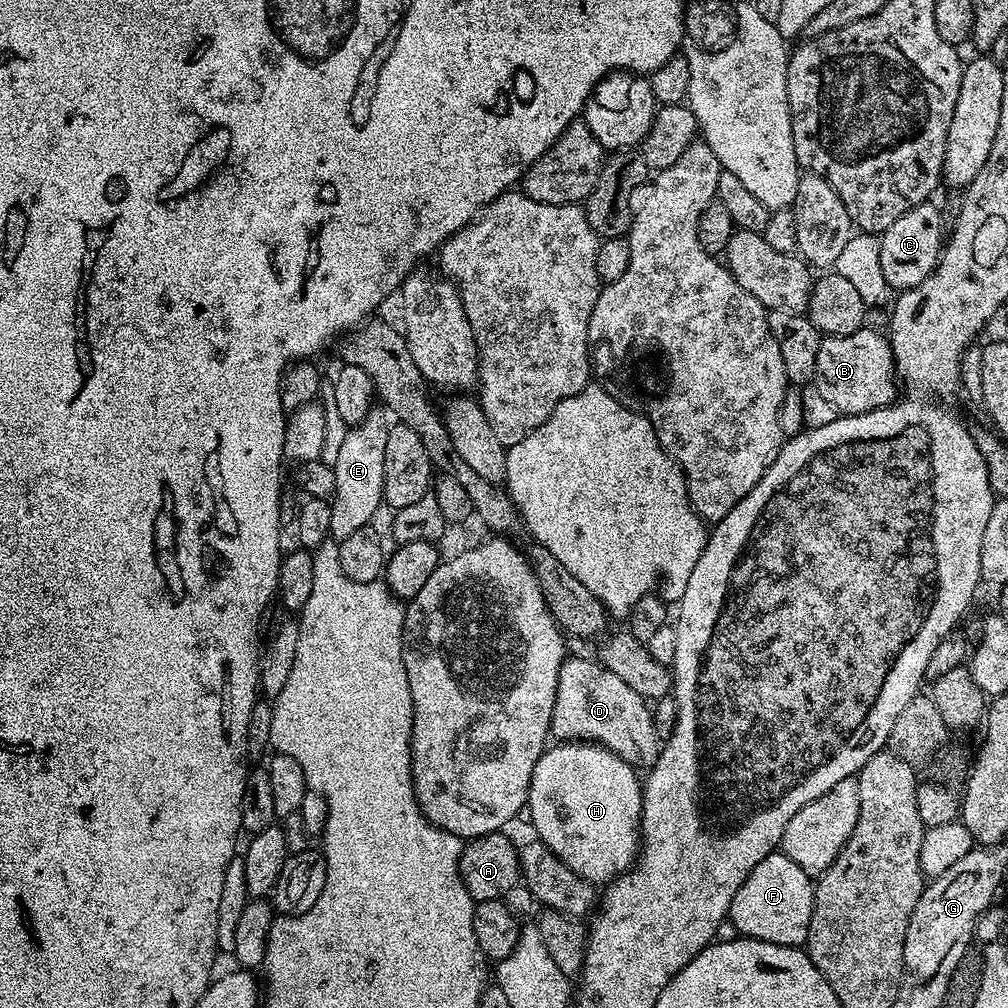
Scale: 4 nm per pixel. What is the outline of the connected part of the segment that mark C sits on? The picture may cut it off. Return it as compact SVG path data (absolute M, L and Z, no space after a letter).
M932 202L916 204L906 210L906 214L902 214L894 226L879 233L879 261L889 289L903 290L918 286L935 270L946 240L946 225L941 209L934 205Z

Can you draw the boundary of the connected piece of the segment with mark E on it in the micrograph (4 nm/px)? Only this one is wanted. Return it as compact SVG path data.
M370 410L360 424L353 425L345 436L335 470L335 490L331 499L331 520L329 537L340 543L355 530L367 527L378 508L383 505L385 488L386 434L389 430L383 411Z

